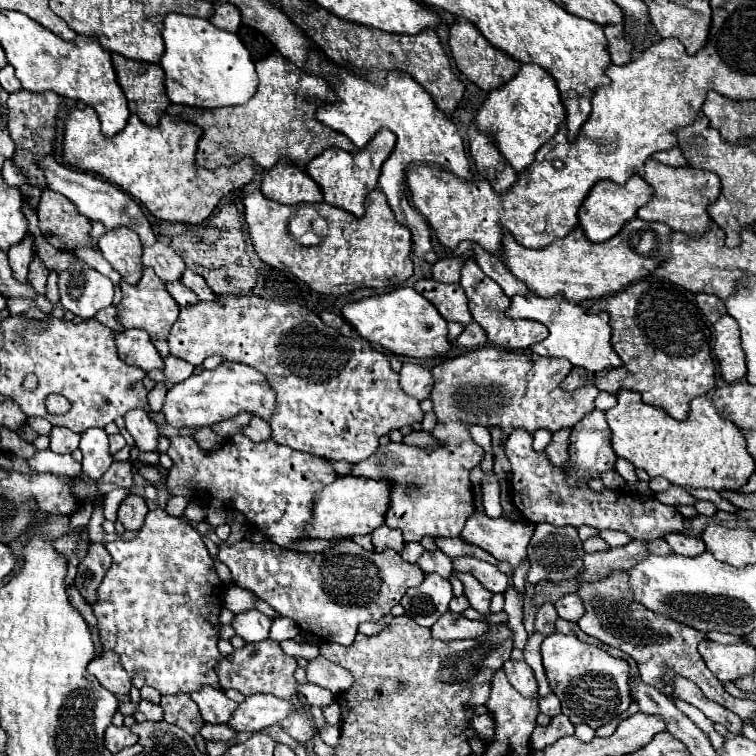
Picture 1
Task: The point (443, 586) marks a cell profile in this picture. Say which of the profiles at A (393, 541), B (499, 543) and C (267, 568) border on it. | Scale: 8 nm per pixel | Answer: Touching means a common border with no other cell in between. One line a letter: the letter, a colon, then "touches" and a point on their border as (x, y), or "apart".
A: apart
B: apart
C: touches (411, 587)

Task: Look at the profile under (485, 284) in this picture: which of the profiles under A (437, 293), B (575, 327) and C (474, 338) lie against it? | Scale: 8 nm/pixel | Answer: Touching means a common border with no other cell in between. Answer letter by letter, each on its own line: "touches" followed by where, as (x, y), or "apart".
A: touches (466, 300)
B: touches (527, 319)
C: touches (482, 328)

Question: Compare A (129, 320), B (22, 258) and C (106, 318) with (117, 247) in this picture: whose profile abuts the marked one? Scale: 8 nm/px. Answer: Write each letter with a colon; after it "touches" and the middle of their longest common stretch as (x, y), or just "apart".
A: touches (136, 282)
B: apart
C: apart

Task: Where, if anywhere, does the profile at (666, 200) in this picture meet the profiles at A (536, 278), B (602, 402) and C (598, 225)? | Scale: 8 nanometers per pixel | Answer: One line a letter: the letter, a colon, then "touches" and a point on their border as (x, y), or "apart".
A: touches (656, 221)
B: apart
C: touches (649, 186)

